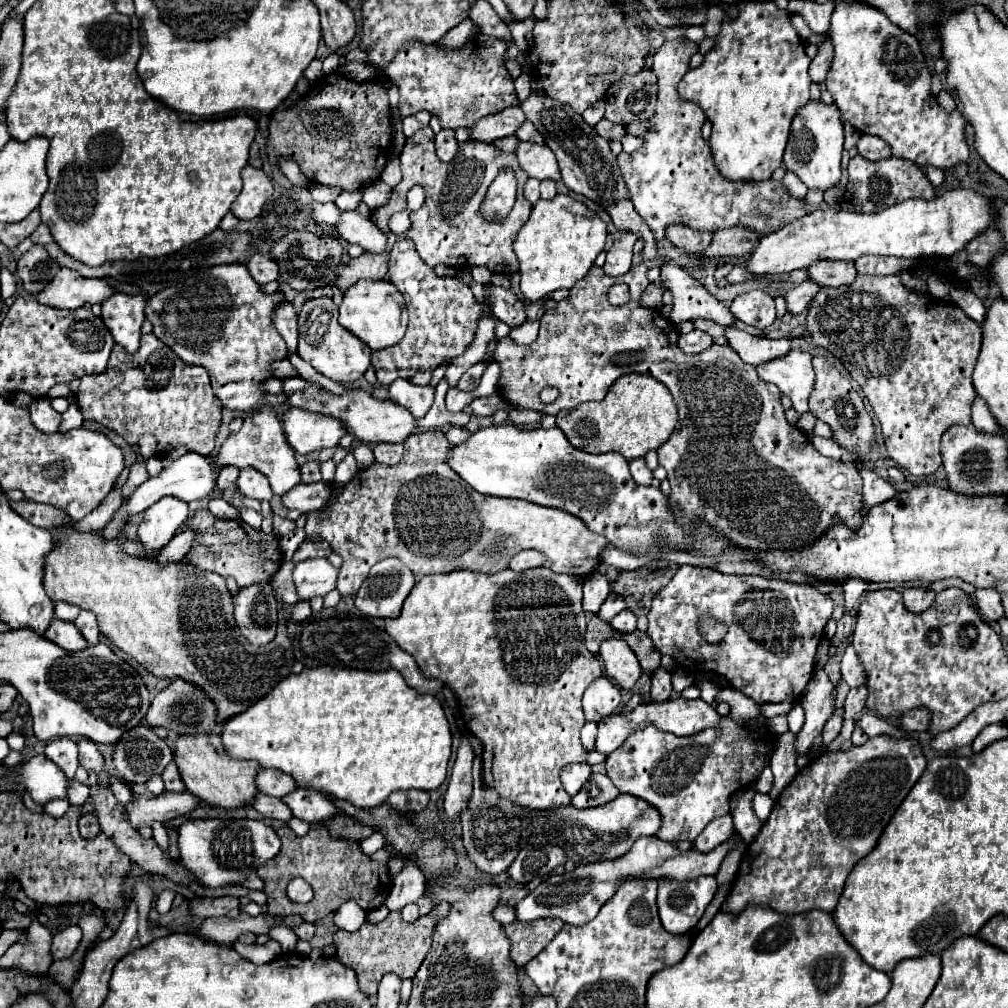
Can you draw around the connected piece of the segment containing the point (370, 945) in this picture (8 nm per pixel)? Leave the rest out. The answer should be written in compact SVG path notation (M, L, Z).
M438 903L432 907L432 911L424 917L418 917L414 923L406 923L400 917L400 911L390 911L390 915L378 923L364 923L358 931L348 933L348 931L336 931L332 937L332 943L336 947L336 959L352 969L358 977L358 987L364 995L372 997L376 995L376 983L382 979L386 973L396 973L400 979L412 979L430 953L432 947L432 933L434 927L438 925L440 919L444 919L450 911L450 903Z

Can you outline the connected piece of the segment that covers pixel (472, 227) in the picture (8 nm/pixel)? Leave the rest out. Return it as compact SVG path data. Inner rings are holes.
M426 125L426 127L418 129L412 137L408 137L408 141L400 153L400 167L402 167L402 181L392 189L390 201L380 211L374 211L370 215L372 223L380 231L386 233L386 251L380 255L362 253L360 257L350 259L338 275L338 287L342 291L350 289L360 279L384 279L384 275L388 272L389 253L400 237L412 239L416 243L416 249L418 249L422 261L432 269L442 263L442 265L448 265L448 267L454 267L460 271L476 267L476 265L488 267L492 273L504 273L504 275L514 275L518 271L518 259L516 259L512 245L514 245L518 231L528 221L532 205L522 195L528 175L522 169L518 169L518 161L514 161L514 153L504 153L490 143L466 141L460 145L456 157L450 163L444 163L436 157L436 151L434 151L434 131ZM504 167L512 169L516 175L516 181L518 181L516 203L506 219L490 223L478 215L478 207L486 195L486 189L492 185L492 181L498 177L498 173ZM414 185L424 187L426 201L424 201L422 209L410 213L412 227L404 235L394 235L388 229L388 219L394 213L406 209L406 193Z

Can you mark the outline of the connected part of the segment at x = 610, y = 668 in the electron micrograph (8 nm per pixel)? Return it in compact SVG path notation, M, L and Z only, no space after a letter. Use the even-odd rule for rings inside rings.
M624 639L602 641L600 657L604 661L606 675L614 679L622 689L632 689L642 675L638 659L634 657L634 651L626 645Z

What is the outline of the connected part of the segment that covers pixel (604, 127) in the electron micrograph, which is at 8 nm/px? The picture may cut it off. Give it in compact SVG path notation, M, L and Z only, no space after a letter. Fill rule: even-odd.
M602 119L600 123L594 125L594 131L604 137L606 141L622 141L626 137L626 127L624 125L618 125L618 123L612 123L608 119Z

